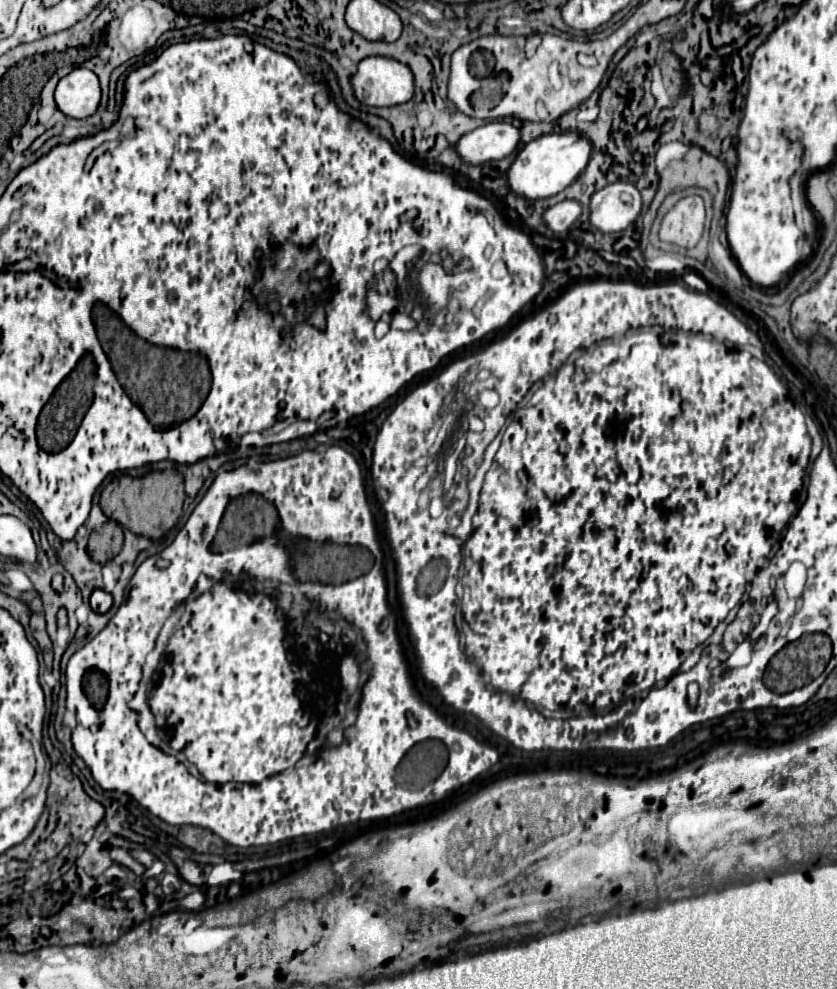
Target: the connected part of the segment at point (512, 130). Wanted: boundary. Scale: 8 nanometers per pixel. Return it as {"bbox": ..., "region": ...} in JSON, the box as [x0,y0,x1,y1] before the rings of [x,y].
{"bbox":[455,121,521,165],"region":[[[491,121],[471,133],[465,133],[455,143],[455,151],[467,165],[481,165],[511,155],[519,145],[519,139],[521,133],[511,123]]]}

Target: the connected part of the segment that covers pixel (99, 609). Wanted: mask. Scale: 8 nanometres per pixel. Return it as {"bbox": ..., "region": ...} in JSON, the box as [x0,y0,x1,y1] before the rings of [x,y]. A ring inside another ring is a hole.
{"bbox":[91,589,113,613],"region":[[[95,589],[91,593],[91,609],[95,613],[107,613],[111,609],[111,603],[113,603],[113,599],[111,599],[111,595],[107,591]]]}

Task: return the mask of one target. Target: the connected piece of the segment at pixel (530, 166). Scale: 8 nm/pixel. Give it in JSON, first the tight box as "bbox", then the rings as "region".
{"bbox":[507,133,591,201],"region":[[[579,133],[541,135],[539,139],[533,139],[517,153],[515,161],[507,171],[507,185],[513,193],[531,201],[553,197],[581,175],[581,171],[589,163],[589,155],[591,155],[591,145]]]}

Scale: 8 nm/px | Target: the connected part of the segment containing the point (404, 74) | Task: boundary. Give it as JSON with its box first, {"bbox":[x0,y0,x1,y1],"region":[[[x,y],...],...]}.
{"bbox":[351,57,413,107],"region":[[[365,57],[351,77],[351,87],[359,103],[393,107],[413,97],[413,73],[389,57]]]}

